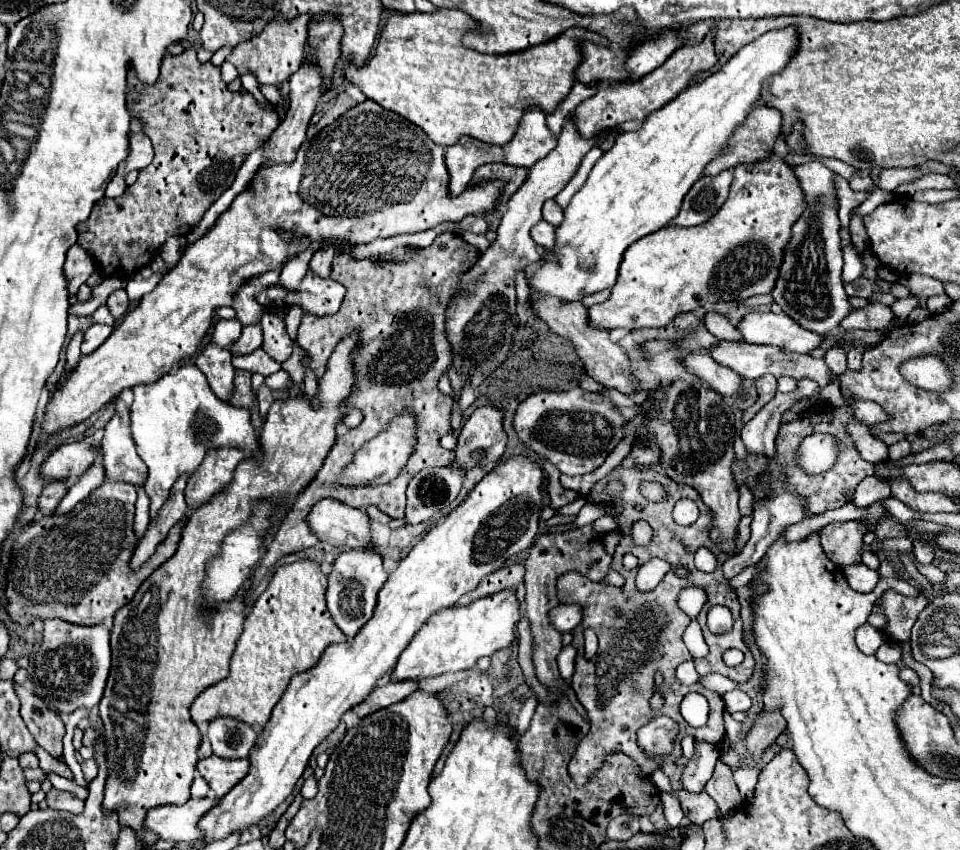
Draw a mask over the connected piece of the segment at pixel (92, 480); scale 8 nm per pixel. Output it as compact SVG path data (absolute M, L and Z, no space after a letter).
M92 464L90 470L86 470L80 480L68 490L68 494L62 498L62 502L56 508L56 516L64 516L72 510L72 506L76 506L80 500L84 500L92 490L96 490L96 486L100 486L104 482L104 468L100 464Z

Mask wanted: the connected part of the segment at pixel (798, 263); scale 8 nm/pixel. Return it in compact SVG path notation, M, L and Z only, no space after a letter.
M818 160L794 166L804 192L804 212L792 226L792 238L784 246L784 262L776 286L774 302L800 326L820 336L836 330L852 312L848 294L842 284L842 250L840 250L840 220L836 196L836 172Z

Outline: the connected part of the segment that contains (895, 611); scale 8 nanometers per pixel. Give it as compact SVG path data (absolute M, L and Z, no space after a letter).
M886 590L876 602L874 610L882 610L886 616L884 634L890 642L908 642L910 630L918 618L918 614L926 608L928 600L914 600L898 594L896 590Z

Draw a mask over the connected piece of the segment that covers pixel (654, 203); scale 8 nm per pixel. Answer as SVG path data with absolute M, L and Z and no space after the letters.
M786 26L782 30L772 30L762 34L758 40L740 48L716 74L690 84L666 106L654 110L640 130L622 132L614 146L594 164L586 184L564 210L564 220L556 230L556 248L554 254L558 262L546 260L544 266L534 274L532 288L562 300L582 300L580 296L612 288L618 278L618 266L622 262L624 250L640 240L646 234L652 234L664 228L680 210L686 192L704 176L704 168L714 160L730 142L736 128L744 124L756 102L760 100L762 82L772 80L780 74L788 62L794 58L794 52L800 46L800 32L796 26Z

